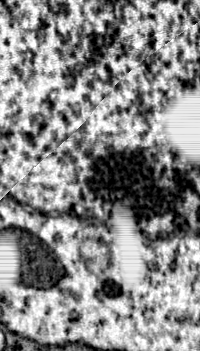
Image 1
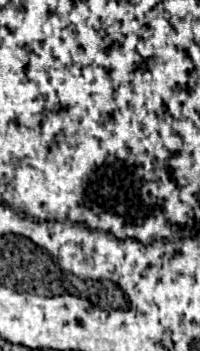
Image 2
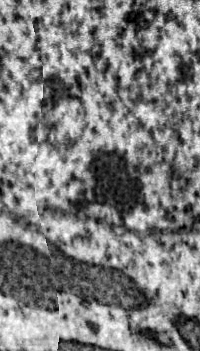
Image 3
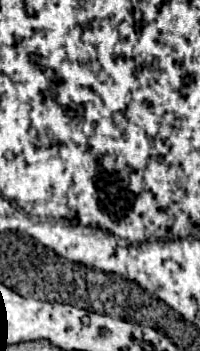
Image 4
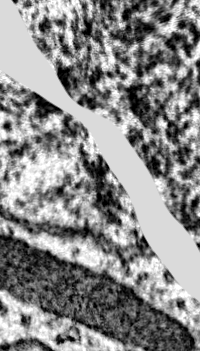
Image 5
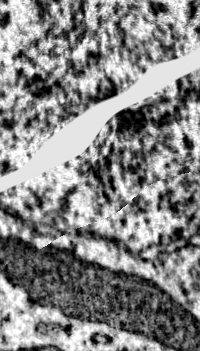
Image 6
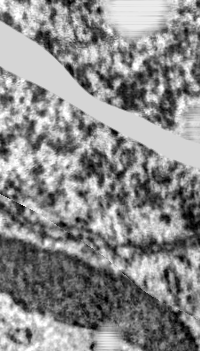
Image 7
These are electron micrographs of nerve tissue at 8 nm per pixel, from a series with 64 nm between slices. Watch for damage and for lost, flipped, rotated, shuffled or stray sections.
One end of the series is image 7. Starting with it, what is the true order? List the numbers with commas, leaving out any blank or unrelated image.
7, 6, 5, 4, 3, 2, 1

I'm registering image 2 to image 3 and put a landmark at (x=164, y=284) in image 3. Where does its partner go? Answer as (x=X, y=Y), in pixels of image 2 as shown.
(x=165, y=293)

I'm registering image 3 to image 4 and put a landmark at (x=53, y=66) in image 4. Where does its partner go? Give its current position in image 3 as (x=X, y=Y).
(x=52, y=57)

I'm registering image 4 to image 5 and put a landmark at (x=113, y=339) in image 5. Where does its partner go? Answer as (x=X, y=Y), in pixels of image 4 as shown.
(x=127, y=328)

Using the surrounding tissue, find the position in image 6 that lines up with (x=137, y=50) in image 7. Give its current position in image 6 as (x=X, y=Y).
(x=125, y=43)

